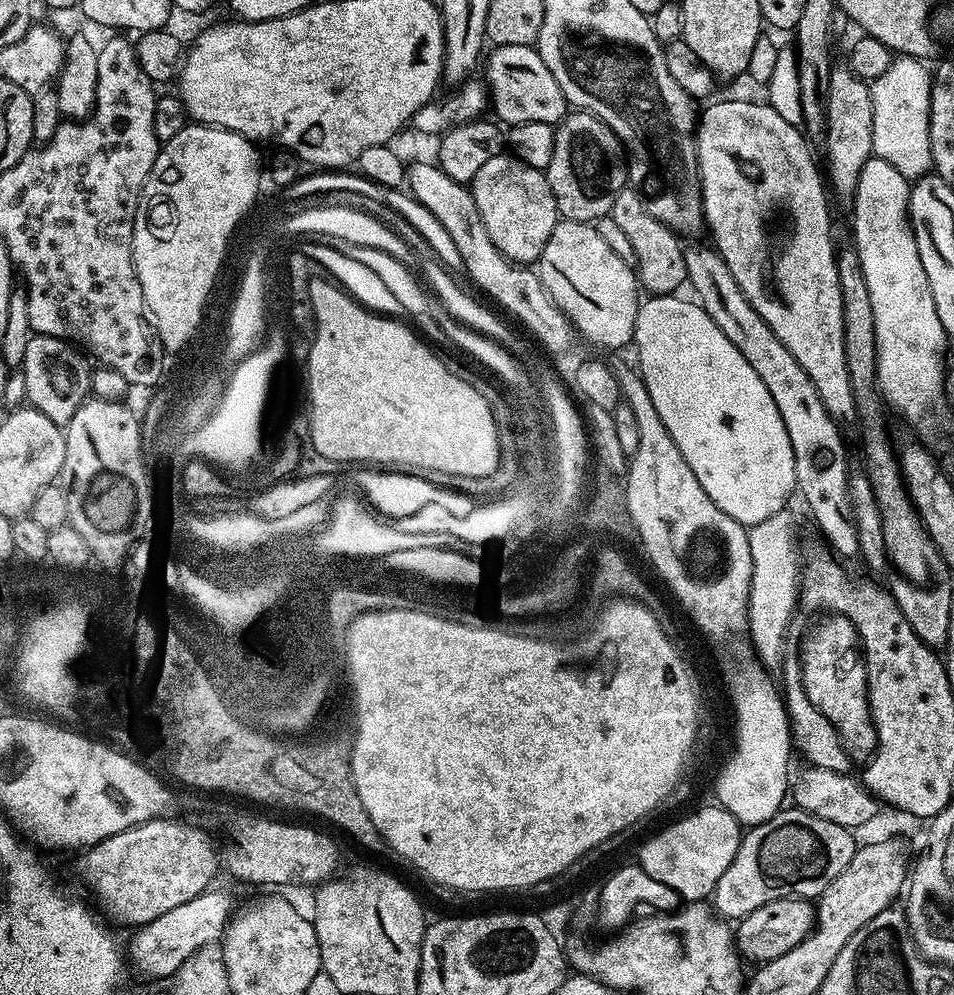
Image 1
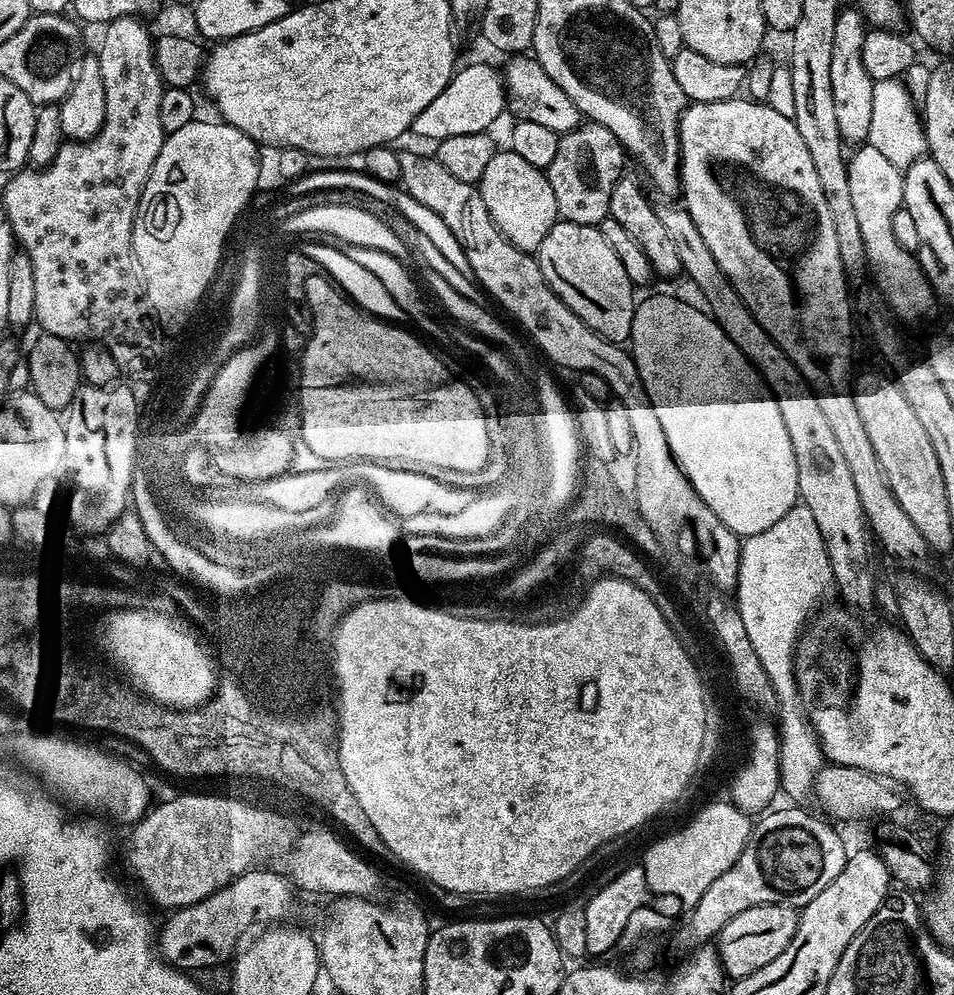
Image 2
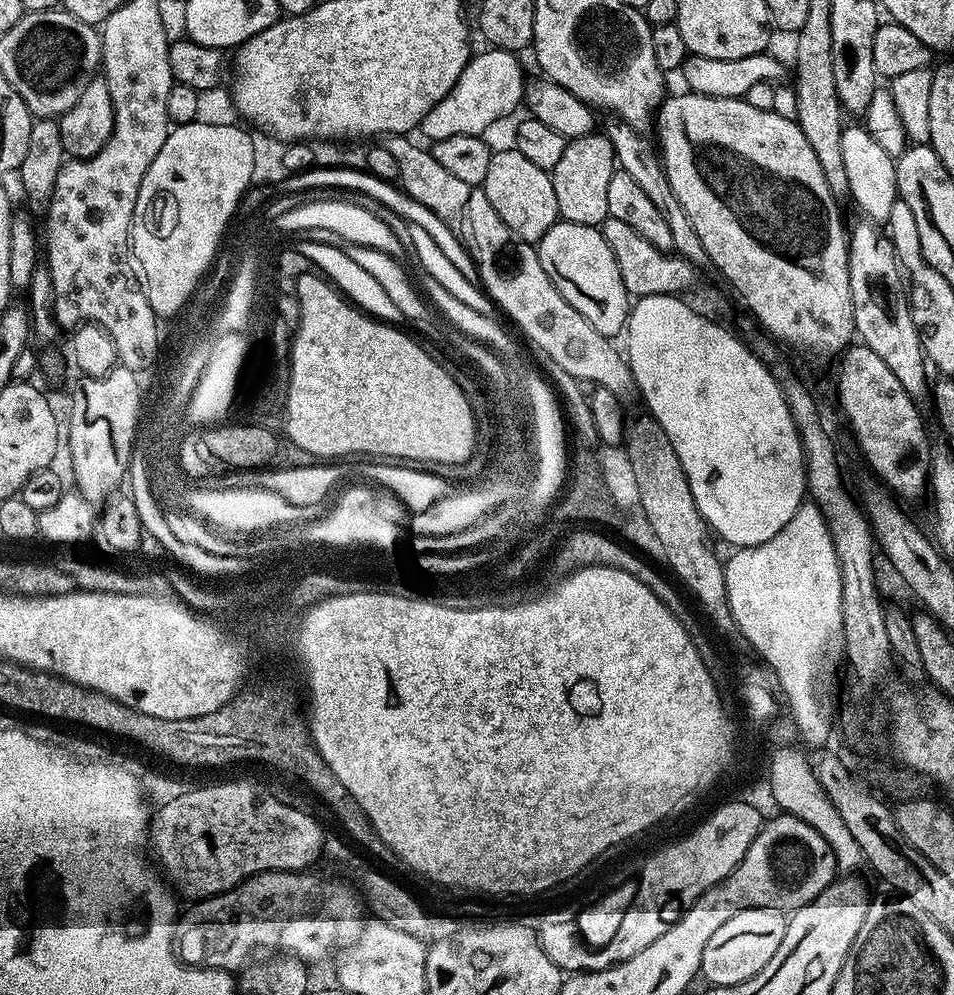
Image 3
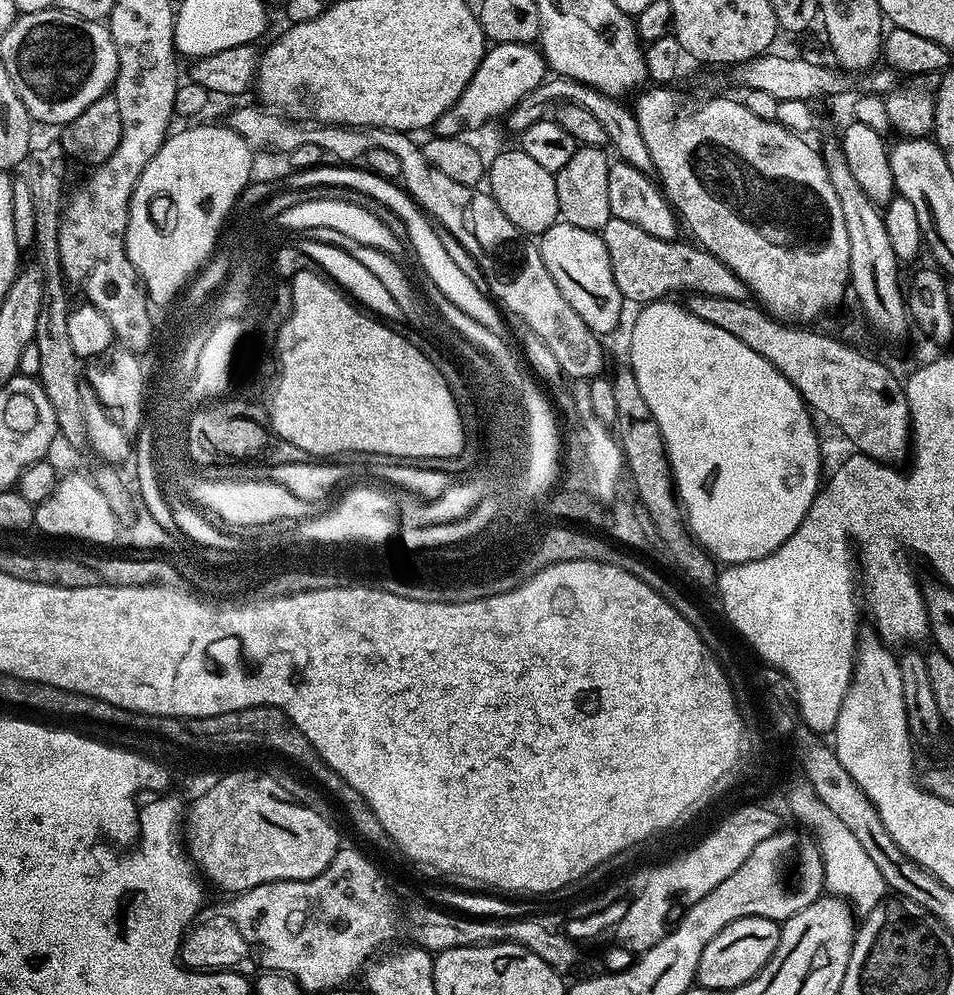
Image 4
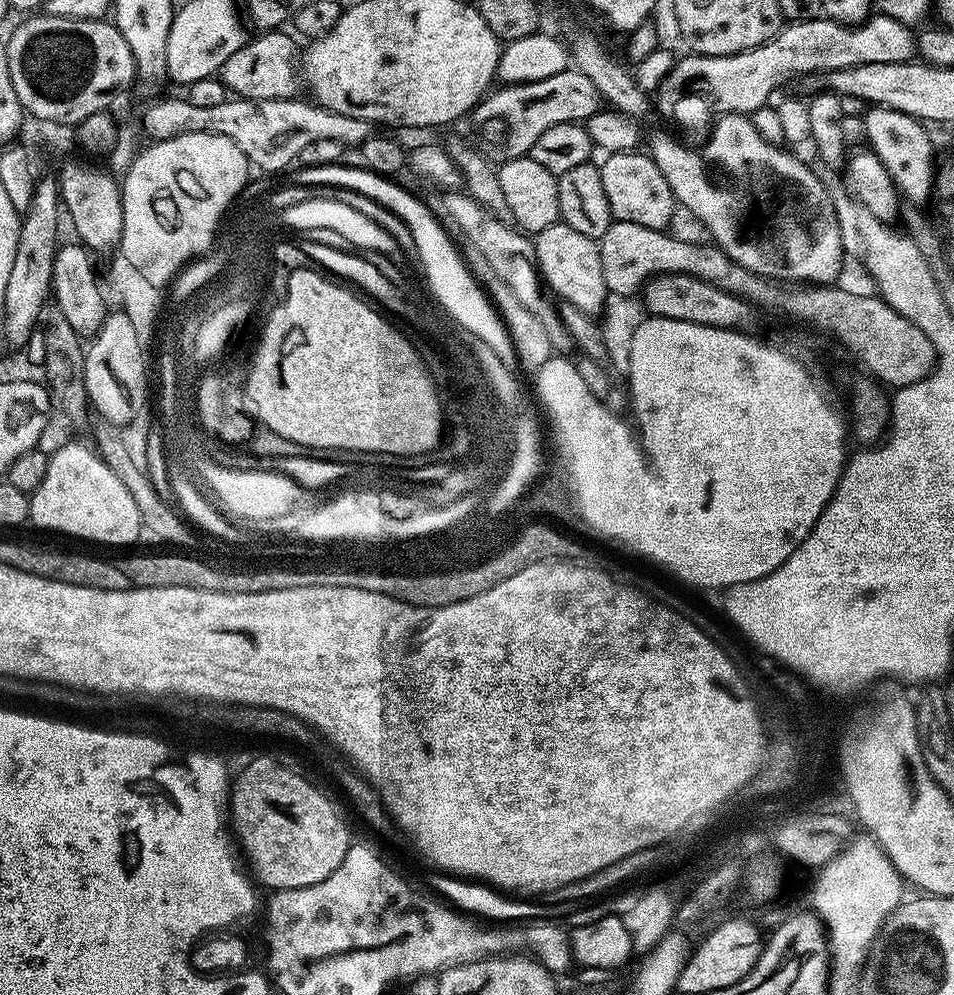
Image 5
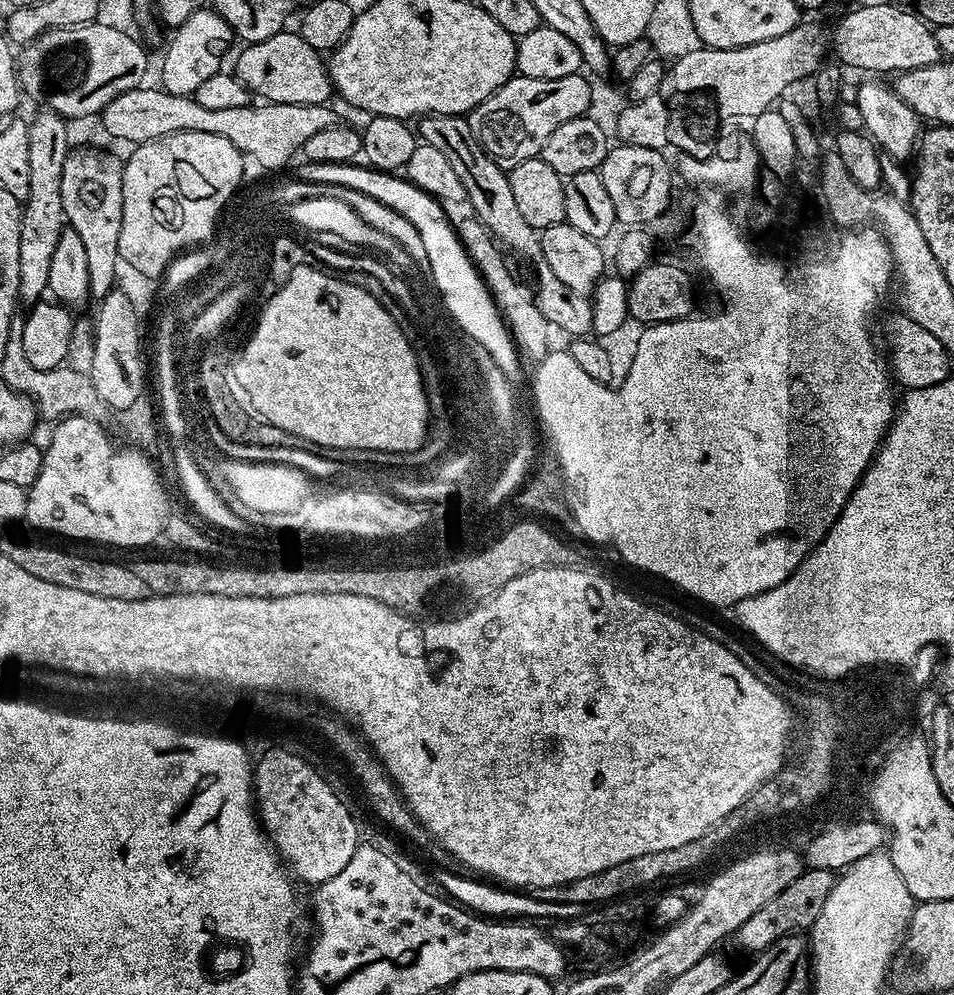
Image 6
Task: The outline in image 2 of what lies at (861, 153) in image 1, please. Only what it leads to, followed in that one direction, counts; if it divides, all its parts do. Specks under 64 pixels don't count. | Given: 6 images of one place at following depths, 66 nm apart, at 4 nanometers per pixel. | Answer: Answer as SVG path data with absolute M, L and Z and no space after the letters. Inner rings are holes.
M845 7L834 22L834 51L830 57L830 87L834 94L834 111L838 134L845 145L859 146L867 141L874 118L874 82L862 66L862 42L866 21L859 8Z

